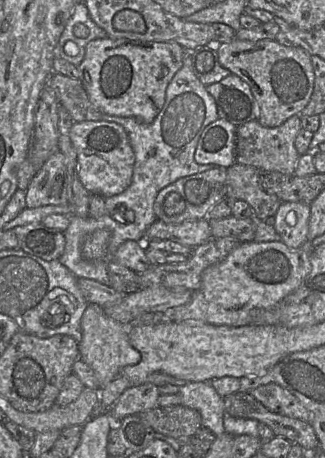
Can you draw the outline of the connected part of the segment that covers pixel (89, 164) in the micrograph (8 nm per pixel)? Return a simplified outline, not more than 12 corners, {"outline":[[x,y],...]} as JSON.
{"outline":[[75,122],[69,135],[88,192],[130,186],[135,154],[121,125]]}

